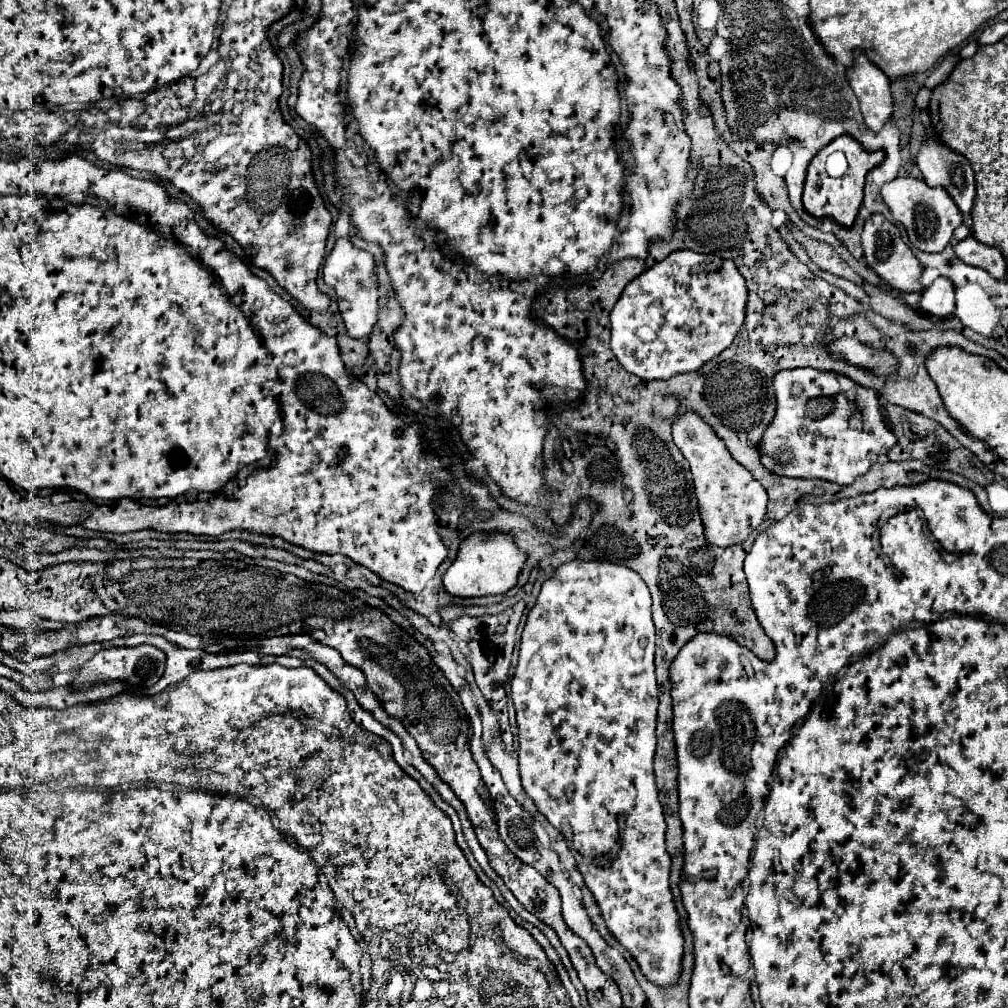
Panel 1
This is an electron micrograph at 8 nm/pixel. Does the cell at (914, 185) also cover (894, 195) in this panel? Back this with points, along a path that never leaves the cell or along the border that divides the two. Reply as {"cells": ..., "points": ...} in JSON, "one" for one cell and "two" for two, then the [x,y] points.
{"cells":"one","points":[[904,186]]}

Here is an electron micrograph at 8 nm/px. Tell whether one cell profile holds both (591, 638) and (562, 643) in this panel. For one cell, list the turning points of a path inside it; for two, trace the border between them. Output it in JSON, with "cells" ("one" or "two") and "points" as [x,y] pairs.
{"cells":"one","points":[[576,641]]}

